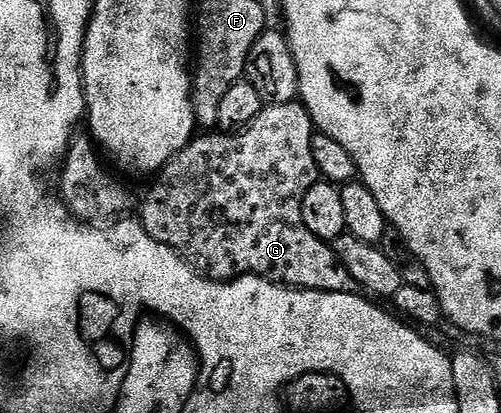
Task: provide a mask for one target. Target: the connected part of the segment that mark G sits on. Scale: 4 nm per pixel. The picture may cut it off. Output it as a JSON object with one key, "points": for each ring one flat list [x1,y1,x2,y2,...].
{"points":[[295,100,290,103,265,105,258,119,254,119,254,123,250,123,246,129,236,132,216,131,211,135,200,135,204,137,197,136,173,161,169,161,160,170,153,180,157,181,149,187,148,194,144,197,144,206,141,207,140,213,138,209,138,220,144,225,150,239,158,239,158,243,176,250,197,273,201,273,211,281,231,281,234,277,264,277,267,281,274,281,277,285,287,285,294,289,313,289,323,293,356,293,358,286,354,275,350,275,350,271,342,267,331,244,318,239,318,235,314,235,311,231,306,231,306,223,302,223,302,199,306,199,306,191,310,191,310,187,314,187,314,183,321,180,318,167,314,163,313,132,312,116,308,114,308,108,299,100]]}

